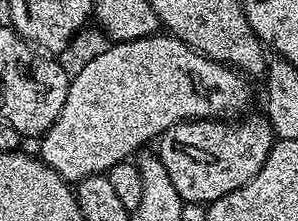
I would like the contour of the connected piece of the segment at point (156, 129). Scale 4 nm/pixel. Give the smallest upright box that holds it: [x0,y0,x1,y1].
[39,33,253,185]

